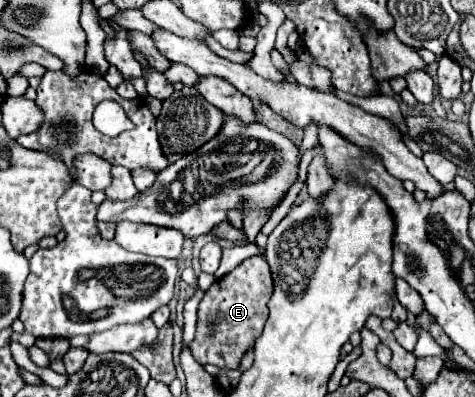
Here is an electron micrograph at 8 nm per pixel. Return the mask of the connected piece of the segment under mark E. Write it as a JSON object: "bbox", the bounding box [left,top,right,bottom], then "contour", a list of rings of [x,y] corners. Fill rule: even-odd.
{"bbox":[188,256,272,368],"contour":[[[262,256],[246,258],[230,274],[226,274],[220,280],[216,280],[210,286],[210,290],[204,294],[204,298],[200,302],[200,308],[198,308],[198,330],[196,330],[196,338],[188,346],[190,352],[192,352],[192,356],[200,364],[214,364],[218,368],[238,368],[240,358],[244,356],[244,352],[254,346],[256,338],[264,330],[264,324],[268,320],[268,300],[270,298],[272,298],[272,276],[270,276],[268,262]],[[212,320],[216,320],[216,332],[214,334],[210,334],[210,322]]]}

